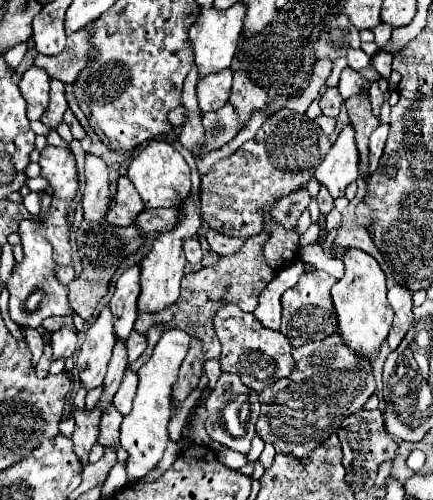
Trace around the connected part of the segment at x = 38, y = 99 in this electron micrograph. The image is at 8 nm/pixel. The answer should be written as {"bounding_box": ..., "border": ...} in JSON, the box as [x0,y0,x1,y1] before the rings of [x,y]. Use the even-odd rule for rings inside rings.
{"bounding_box":[19,67,49,121],"border":[[[31,67],[23,73],[19,89],[25,95],[29,121],[37,121],[49,103],[49,75],[39,67]]]}

